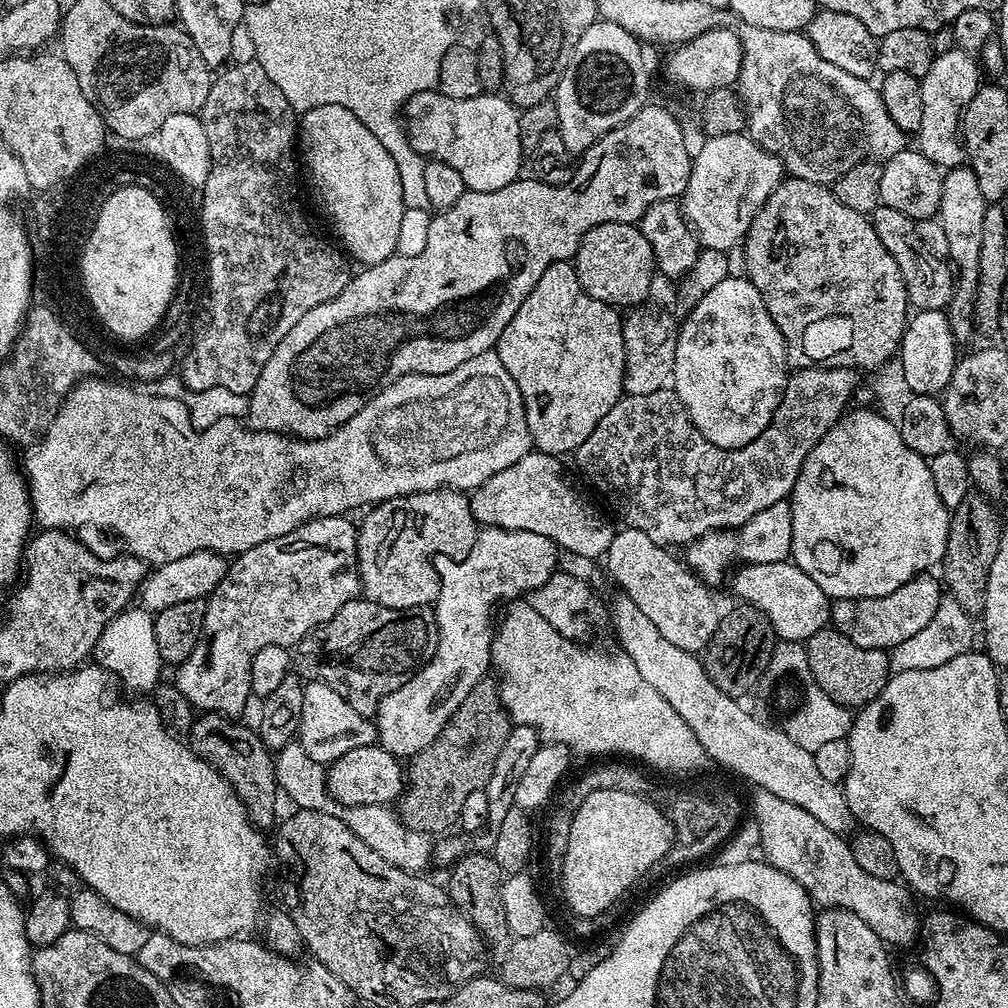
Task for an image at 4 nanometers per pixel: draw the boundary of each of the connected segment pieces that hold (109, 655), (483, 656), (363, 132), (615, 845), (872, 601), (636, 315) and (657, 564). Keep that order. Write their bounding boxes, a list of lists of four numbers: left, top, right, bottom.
[[94,606,162,694],[374,526,558,758],[298,106,406,266],[559,788,673,917],[831,574,942,648],[623,310,680,396],[604,527,722,654]]

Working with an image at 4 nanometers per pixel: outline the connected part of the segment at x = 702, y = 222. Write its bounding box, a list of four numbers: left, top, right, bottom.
[682,131,786,253]

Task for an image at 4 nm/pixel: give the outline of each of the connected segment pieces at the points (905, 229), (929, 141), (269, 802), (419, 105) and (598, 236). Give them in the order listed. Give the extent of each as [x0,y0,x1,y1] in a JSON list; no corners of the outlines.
[[870,204,955,312],[918,46,982,170],[186,712,277,830],[406,89,524,193],[574,222,658,310]]

